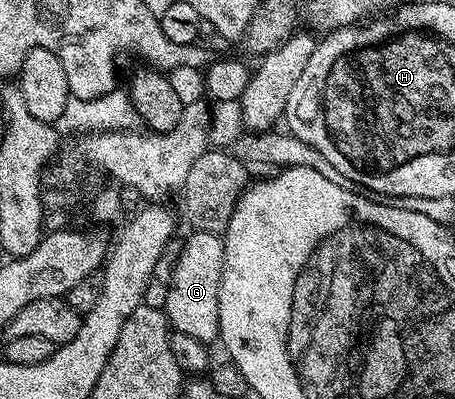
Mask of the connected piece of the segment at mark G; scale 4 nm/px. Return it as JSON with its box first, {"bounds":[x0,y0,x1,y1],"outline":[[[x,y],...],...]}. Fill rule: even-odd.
{"bounds":[163,230,225,342],"outline":[[[197,230],[189,235],[193,236],[184,237],[179,258],[173,263],[172,272],[168,273],[169,289],[167,290],[167,302],[163,311],[172,331],[182,332],[187,334],[188,337],[202,342],[216,341],[221,335],[219,330],[219,286],[221,285],[221,271],[225,261],[225,242],[215,232]]]}

